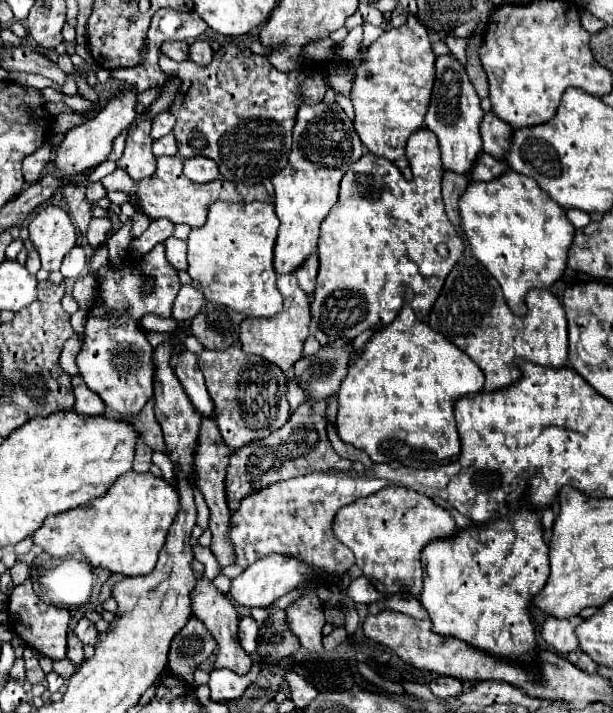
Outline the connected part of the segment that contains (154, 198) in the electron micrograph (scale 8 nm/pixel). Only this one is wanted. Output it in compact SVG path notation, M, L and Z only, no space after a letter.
M176 155L158 157L158 167L156 167L154 175L148 177L148 179L132 181L126 175L126 171L116 169L114 173L102 177L102 185L104 185L106 191L124 191L128 197L134 197L138 207L146 215L150 215L152 219L166 217L172 223L186 223L190 227L202 227L206 223L208 207L214 201L228 201L228 203L242 201L242 197L238 195L236 187L230 181L226 181L226 179L216 179L214 183L204 183L204 185L190 183L190 179L186 179L184 173L182 173L182 159L178 159Z

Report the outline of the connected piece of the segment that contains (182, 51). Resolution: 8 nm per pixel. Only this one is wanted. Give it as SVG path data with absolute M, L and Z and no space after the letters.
M166 41L162 47L160 47L160 51L166 55L166 57L170 57L170 59L174 59L174 61L186 61L188 59L188 43L186 41Z

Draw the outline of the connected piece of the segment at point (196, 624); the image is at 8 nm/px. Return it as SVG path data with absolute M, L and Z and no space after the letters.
M192 617L186 627L174 637L170 645L170 663L172 673L186 683L192 683L190 673L206 661L216 651L216 641L210 631L200 623L200 619Z

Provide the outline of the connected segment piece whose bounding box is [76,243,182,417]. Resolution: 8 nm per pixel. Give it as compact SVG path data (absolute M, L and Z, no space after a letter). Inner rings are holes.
M158 243L144 257L136 257L136 259L122 257L118 265L112 265L108 261L108 265L102 267L102 271L98 271L98 283L100 283L100 295L98 295L92 311L88 313L82 349L76 357L76 365L80 369L80 375L84 377L86 385L102 397L102 401L106 403L108 409L116 411L120 417L138 415L142 411L142 407L146 405L146 401L154 395L154 373L156 373L156 367L152 361L154 347L148 343L146 333L140 327L140 321L148 313L154 313L160 317L172 315L172 303L178 295L178 289L182 287L180 279L178 279L178 271L168 263L168 259L164 255L164 243ZM148 279L152 281L152 289L150 289L150 293L144 293L144 283Z

